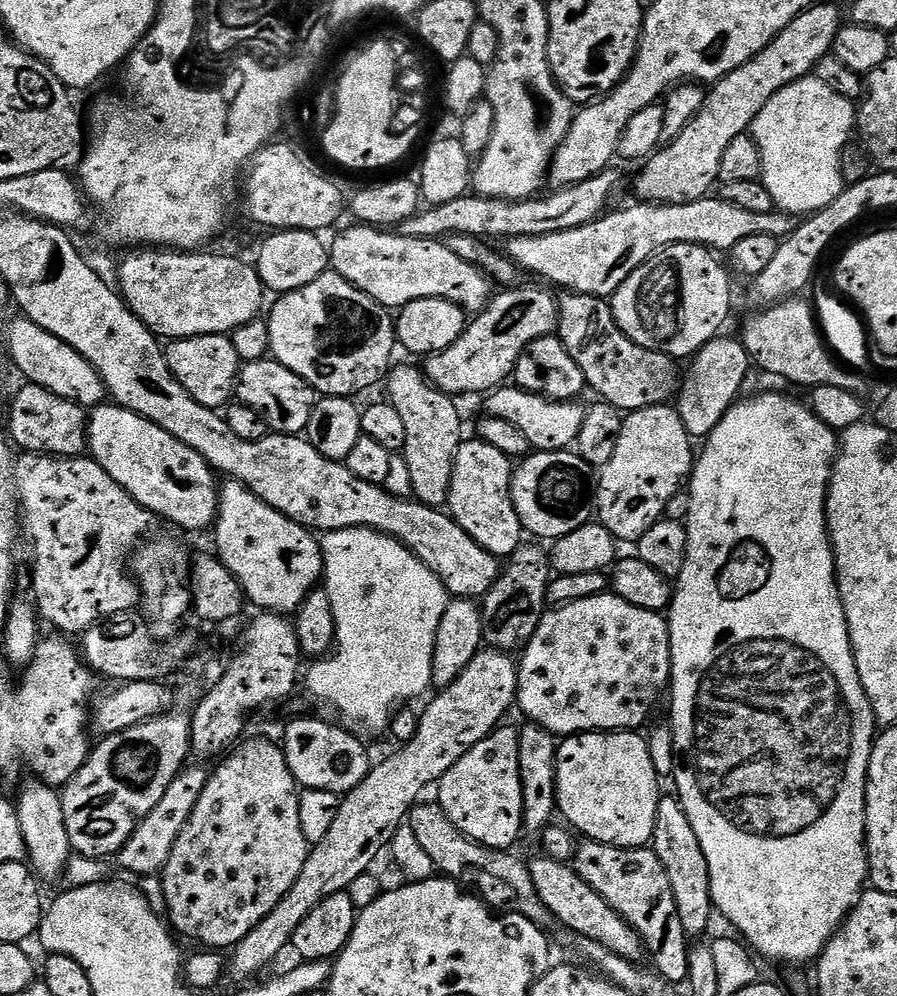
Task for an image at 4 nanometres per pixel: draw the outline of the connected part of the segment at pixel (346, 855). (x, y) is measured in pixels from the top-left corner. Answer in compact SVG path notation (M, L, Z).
M481 650L475 658L458 674L454 683L439 689L436 697L424 708L420 725L405 748L388 756L380 765L369 771L368 777L353 792L347 793L340 801L338 815L335 816L330 831L322 842L311 845L302 874L298 882L242 938L230 956L226 972L236 980L248 980L256 976L280 951L291 945L294 930L321 904L327 896L347 892L348 887L387 849L395 836L396 829L403 825L414 805L421 798L420 791L435 785L452 769L459 760L478 742L501 727L504 715L516 704L516 674L518 664L509 653L495 650Z

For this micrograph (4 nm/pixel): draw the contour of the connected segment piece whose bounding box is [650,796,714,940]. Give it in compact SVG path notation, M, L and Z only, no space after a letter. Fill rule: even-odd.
M661 797L658 810L655 812L655 832L650 846L666 870L685 936L690 940L701 937L698 935L707 930L710 918L714 916L712 892L709 889L709 866L706 863L706 856L702 853L698 836L690 825L690 820L686 818L684 808L677 797Z

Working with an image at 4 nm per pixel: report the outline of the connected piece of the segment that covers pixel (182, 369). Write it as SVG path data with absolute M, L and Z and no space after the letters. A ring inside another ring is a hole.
M227 335L173 340L167 345L166 355L173 378L182 386L182 390L186 390L186 394L190 394L190 398L194 398L194 402L220 410L233 399L242 361Z

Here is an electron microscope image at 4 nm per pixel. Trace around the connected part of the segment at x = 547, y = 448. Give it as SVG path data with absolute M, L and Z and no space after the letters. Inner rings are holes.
M501 386L487 393L486 400L487 415L510 422L510 426L517 428L537 452L562 452L571 449L582 430L586 411L585 405L580 405L580 402L547 400L545 396L515 386Z

